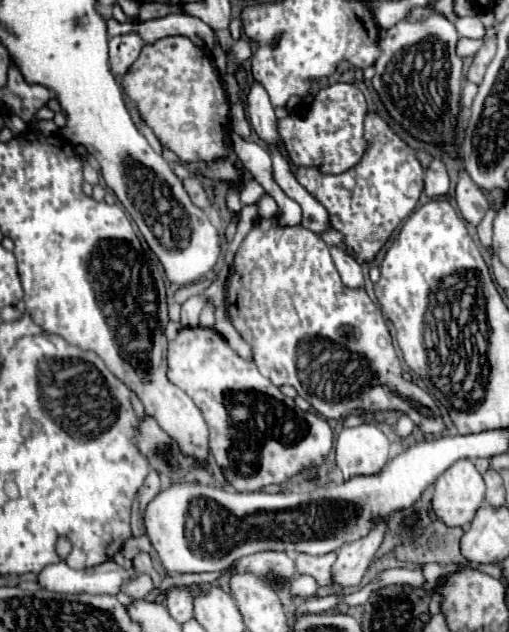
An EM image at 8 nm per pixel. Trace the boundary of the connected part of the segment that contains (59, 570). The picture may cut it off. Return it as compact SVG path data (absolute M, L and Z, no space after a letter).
M65 561L47 565L39 573L39 585L55 593L109 593L117 595L129 581L129 573L115 561L105 561L91 569L71 569Z

